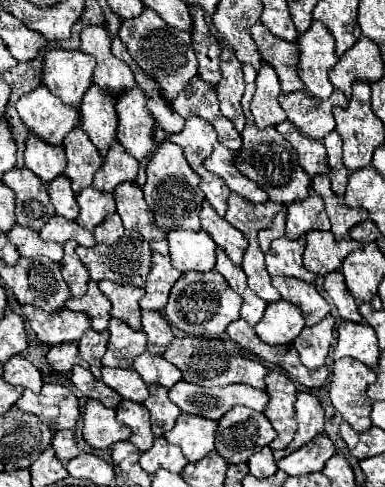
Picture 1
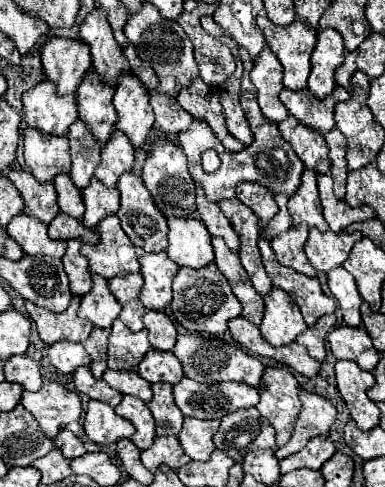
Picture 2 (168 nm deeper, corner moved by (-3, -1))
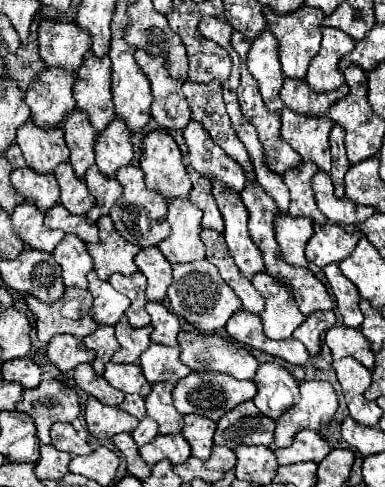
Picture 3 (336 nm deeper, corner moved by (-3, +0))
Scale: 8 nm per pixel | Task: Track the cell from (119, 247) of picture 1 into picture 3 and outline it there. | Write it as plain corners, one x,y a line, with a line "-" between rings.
102,216
96,222
100,230
100,242
98,244
88,244
88,252
94,260
94,270
102,280
108,280
114,272
130,276
138,270
134,264
134,256
140,252
136,244
126,242
118,230
114,228
110,216

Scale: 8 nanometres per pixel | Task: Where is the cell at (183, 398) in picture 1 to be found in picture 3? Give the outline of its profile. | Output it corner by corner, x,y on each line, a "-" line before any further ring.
190,372
174,386
174,406
180,414
198,414
218,422
226,412
244,400
252,400
256,396
256,384
250,380
236,380
228,374
216,372

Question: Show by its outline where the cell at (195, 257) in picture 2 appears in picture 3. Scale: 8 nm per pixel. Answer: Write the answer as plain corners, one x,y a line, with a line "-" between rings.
188,198
168,200
168,222
172,236
160,242
160,252
170,264
194,262
204,258
204,244
200,240
200,210

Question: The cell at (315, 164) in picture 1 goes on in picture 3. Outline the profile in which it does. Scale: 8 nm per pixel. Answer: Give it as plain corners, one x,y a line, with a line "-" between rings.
282,108
282,138
306,162
314,162
320,170
330,172
328,134
334,122
328,116
304,116

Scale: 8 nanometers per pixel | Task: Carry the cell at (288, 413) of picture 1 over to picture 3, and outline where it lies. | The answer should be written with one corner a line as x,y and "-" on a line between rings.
266,362
256,370
254,382
258,386
258,394
254,396
256,408
276,420
282,410
296,404
298,398
298,382
294,376
276,362

